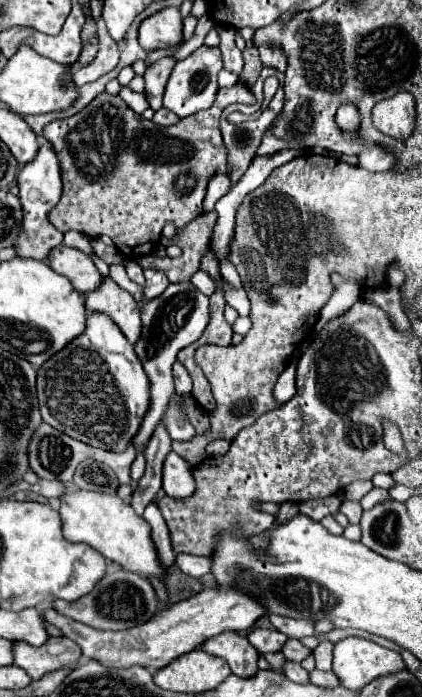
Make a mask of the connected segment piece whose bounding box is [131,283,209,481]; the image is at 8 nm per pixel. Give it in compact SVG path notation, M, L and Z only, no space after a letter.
M177 283L177 285L169 285L159 297L149 299L143 303L141 307L141 321L143 321L143 331L139 341L135 343L135 353L143 363L143 369L151 381L151 405L147 415L143 417L143 423L137 431L137 435L133 437L133 445L137 449L137 457L131 465L131 475L133 481L139 481L143 471L145 471L145 449L147 443L153 435L155 423L159 423L167 411L169 399L175 393L173 387L173 371L171 365L177 359L177 353L187 347L189 343L193 343L195 339L199 339L201 331L205 331L207 327L207 319L209 319L209 297L203 295L201 291L197 291L191 283Z

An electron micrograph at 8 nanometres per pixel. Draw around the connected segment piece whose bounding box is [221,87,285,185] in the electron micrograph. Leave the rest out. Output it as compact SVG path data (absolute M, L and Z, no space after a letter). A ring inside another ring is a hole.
M279 87L279 91L275 93L275 97L271 99L269 107L251 121L245 123L229 123L227 121L227 111L223 111L221 115L221 133L223 133L223 141L227 147L227 165L231 167L227 177L231 181L231 185L235 185L243 173L247 171L247 167L251 165L251 161L255 159L255 153L261 145L261 139L265 135L265 131L271 127L273 119L281 113L283 109L283 89Z

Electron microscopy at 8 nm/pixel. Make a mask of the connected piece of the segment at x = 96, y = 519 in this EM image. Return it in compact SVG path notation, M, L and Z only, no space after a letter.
M69 491L59 497L59 515L63 525L63 537L75 543L87 543L97 549L105 559L121 565L131 573L143 577L161 575L161 563L151 541L149 525L117 495L105 495L95 491Z

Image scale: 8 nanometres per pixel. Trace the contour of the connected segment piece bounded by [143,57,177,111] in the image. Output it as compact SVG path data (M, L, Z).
M163 57L159 61L155 61L153 65L147 67L143 79L145 79L145 95L147 95L147 101L149 101L149 107L151 109L161 109L161 103L163 103L163 91L165 91L165 85L167 85L167 79L175 67L177 59L175 57Z

